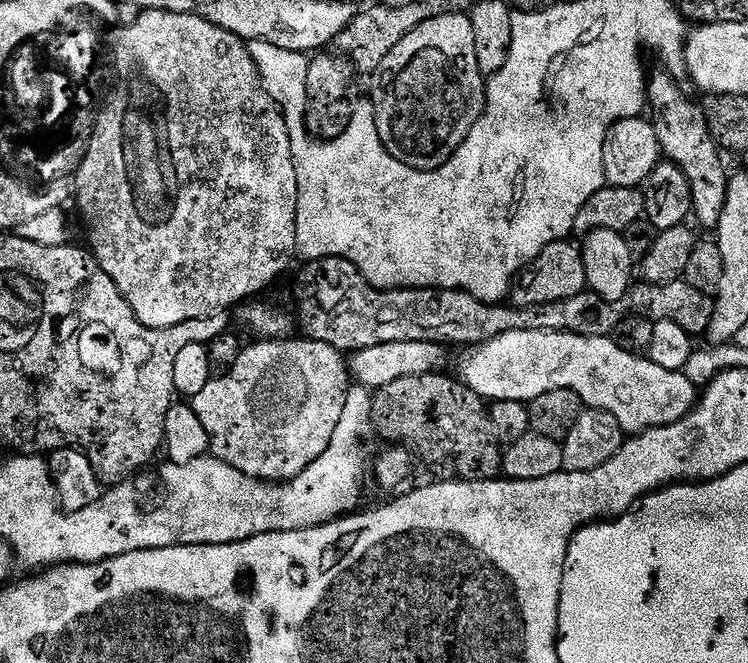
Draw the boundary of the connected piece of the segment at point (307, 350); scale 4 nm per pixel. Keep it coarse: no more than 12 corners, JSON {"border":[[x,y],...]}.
{"border":[[263,339],[190,400],[211,455],[283,482],[330,446],[350,364]]}

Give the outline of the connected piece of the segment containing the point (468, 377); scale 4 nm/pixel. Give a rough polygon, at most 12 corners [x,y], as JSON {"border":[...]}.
{"border":[[514,330],[469,352],[485,402],[572,390],[625,434],[698,403],[607,336]]}

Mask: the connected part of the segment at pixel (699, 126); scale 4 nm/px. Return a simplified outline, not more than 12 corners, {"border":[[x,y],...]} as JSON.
{"border":[[667,70],[647,77],[661,153],[715,230],[730,175],[704,111]]}

